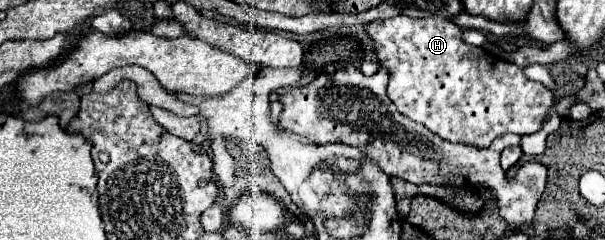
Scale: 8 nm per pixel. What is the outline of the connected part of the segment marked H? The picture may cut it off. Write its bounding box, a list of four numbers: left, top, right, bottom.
[365,16,553,148]

